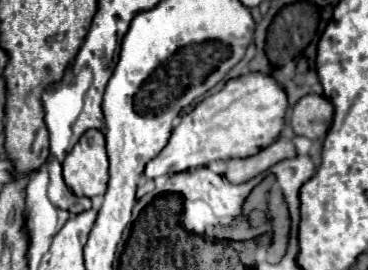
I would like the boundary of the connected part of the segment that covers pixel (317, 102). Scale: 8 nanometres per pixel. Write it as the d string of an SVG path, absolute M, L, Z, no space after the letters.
M305 95L291 109L291 129L295 135L309 139L325 137L333 119L333 105L321 95Z

